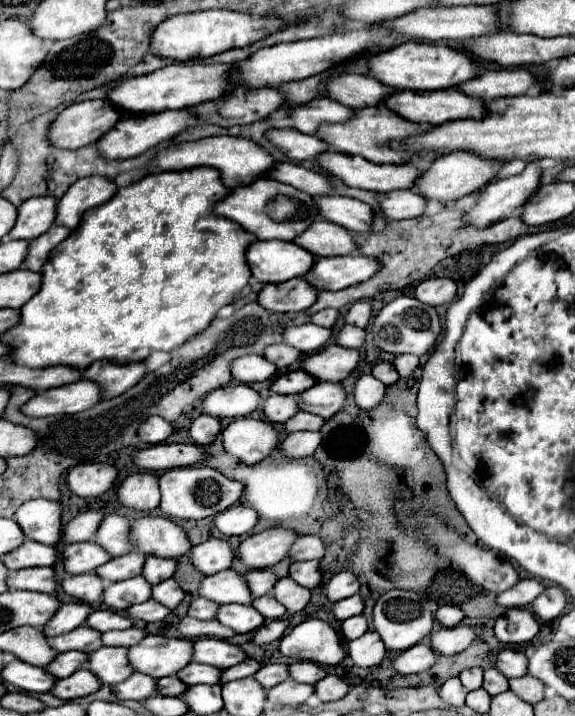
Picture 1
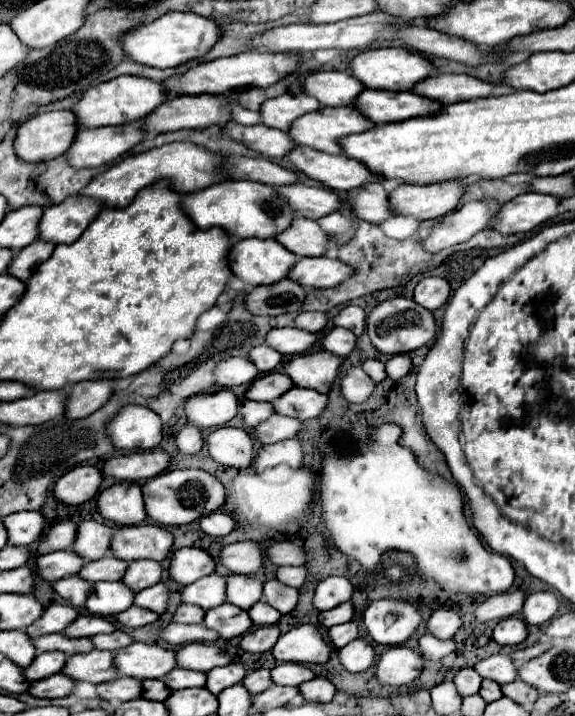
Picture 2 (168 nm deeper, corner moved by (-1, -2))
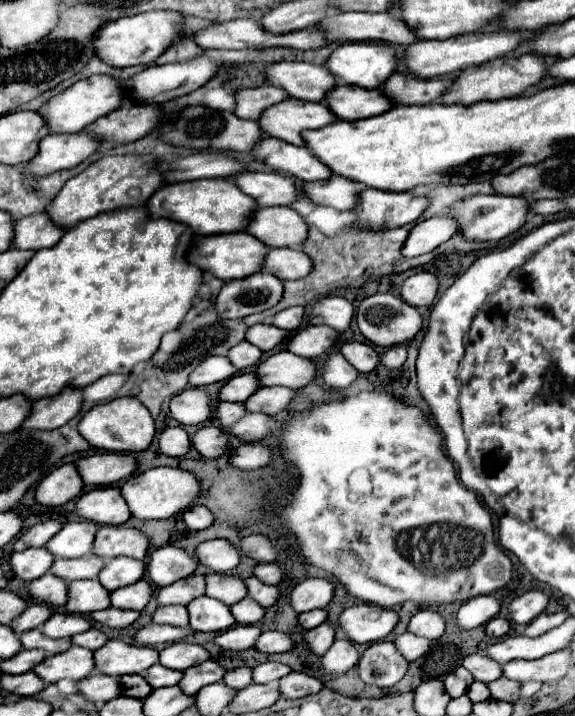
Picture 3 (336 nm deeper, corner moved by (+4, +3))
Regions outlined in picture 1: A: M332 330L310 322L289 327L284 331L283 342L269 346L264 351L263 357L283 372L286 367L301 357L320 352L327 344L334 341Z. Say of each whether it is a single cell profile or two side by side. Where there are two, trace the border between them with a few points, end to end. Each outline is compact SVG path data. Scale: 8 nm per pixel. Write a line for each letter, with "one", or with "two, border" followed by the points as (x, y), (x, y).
A: two, border (282, 342), (291, 344), (304, 355)

